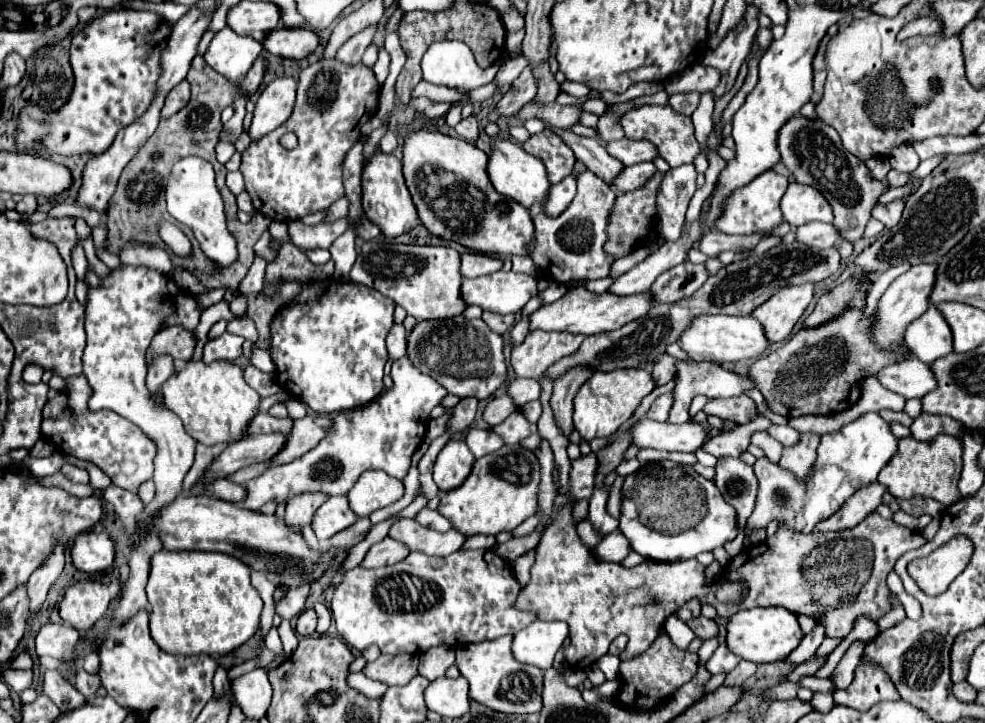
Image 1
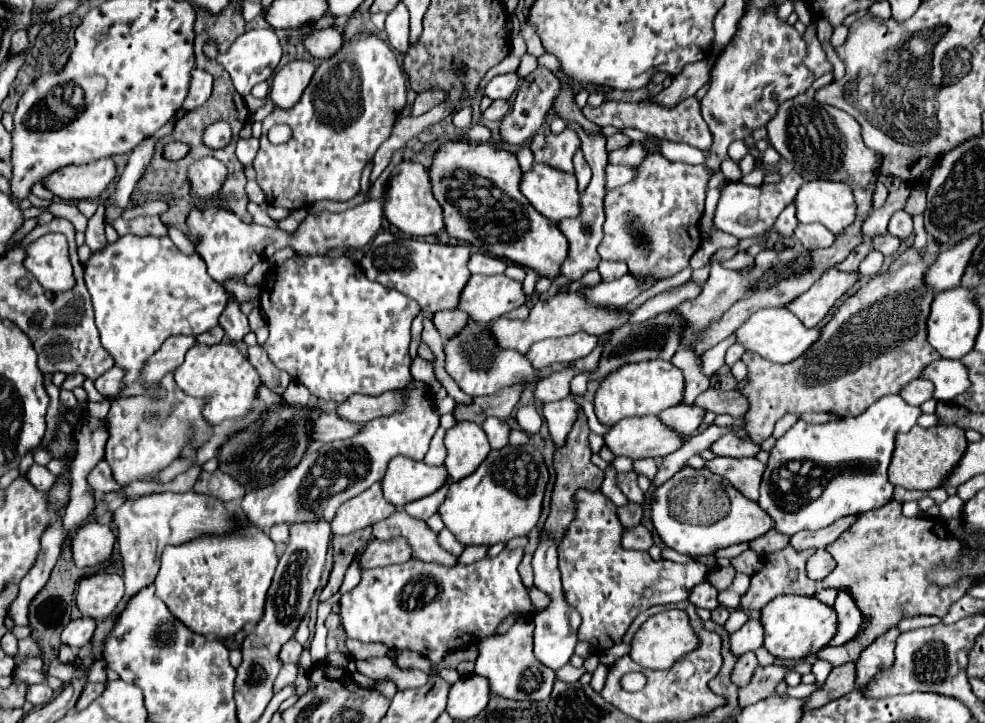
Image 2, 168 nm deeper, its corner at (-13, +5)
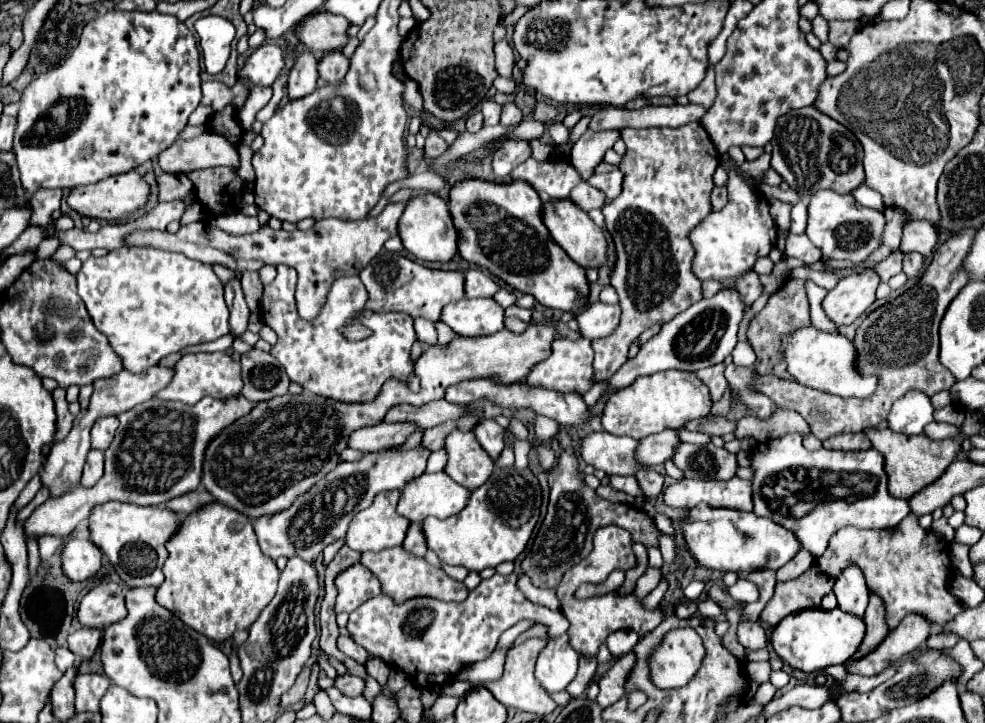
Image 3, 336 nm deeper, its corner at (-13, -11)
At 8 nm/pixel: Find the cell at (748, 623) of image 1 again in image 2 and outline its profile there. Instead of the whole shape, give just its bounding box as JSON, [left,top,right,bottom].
[760,596,836,660]

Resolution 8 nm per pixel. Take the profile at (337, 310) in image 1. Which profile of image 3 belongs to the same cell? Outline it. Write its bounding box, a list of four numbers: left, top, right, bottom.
[262,264,416,402]

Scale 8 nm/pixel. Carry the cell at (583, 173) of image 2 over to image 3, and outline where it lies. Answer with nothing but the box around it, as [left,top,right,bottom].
[570,130,620,180]

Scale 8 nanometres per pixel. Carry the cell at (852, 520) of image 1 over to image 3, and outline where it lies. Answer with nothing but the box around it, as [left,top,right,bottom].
[776,550,814,582]

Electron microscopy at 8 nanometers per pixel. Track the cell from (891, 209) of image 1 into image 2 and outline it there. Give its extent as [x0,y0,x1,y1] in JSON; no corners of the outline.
[888,210,914,240]

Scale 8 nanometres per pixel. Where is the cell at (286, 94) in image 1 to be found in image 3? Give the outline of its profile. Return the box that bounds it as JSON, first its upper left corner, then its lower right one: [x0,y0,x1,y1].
[288,52,318,100]

